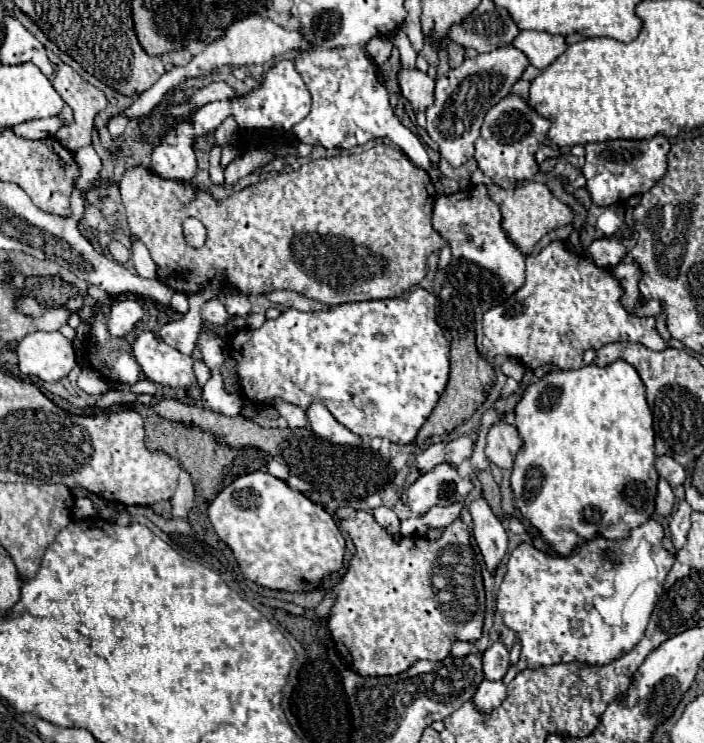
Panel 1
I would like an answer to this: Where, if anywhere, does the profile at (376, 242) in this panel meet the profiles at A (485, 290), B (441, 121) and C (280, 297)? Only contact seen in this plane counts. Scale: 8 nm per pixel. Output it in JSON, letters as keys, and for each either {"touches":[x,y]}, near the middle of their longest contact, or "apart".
{"A":{"touches":[432,225]},"B":"apart","C":{"touches":[300,294]}}

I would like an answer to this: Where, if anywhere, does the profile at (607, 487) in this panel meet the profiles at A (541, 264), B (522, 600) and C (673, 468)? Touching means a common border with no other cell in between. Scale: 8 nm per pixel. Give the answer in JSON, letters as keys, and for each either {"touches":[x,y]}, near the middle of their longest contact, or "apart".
{"A":{"touches":[569,368]},"B":{"touches":[615,539]},"C":{"touches":[655,468]}}

